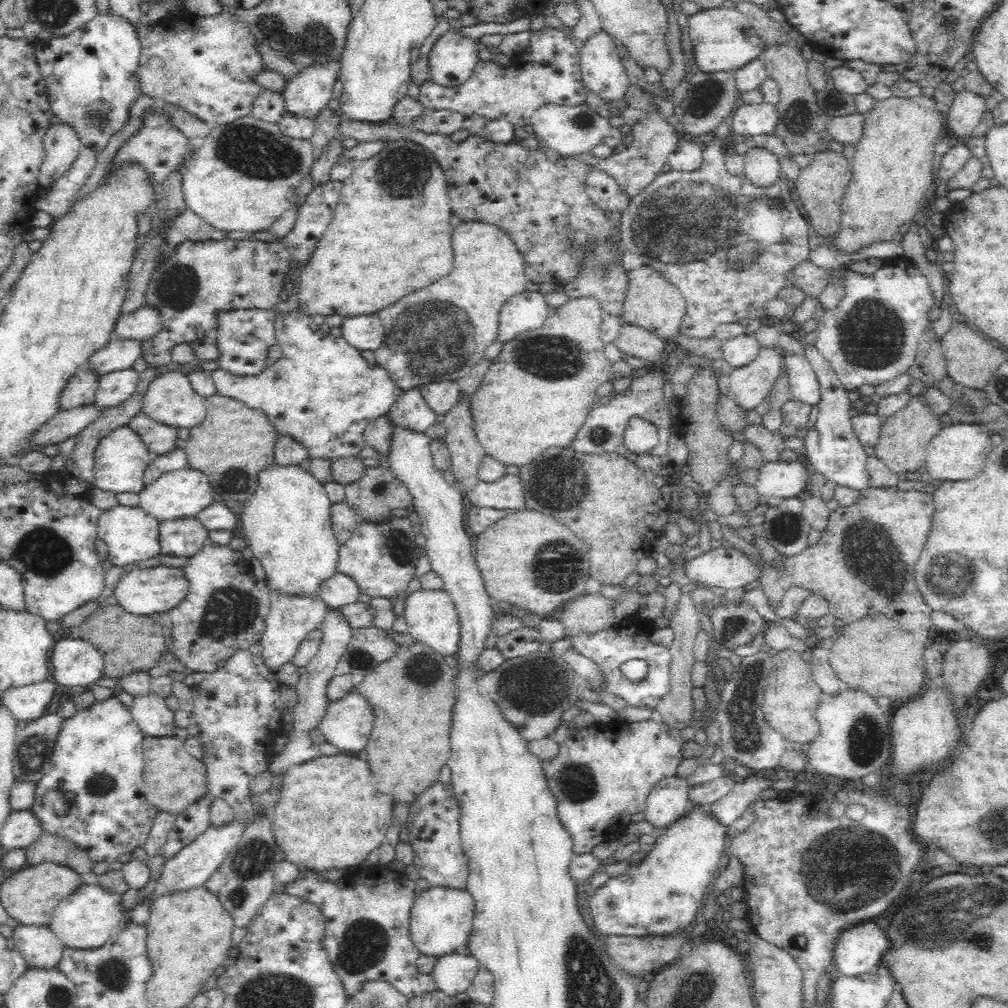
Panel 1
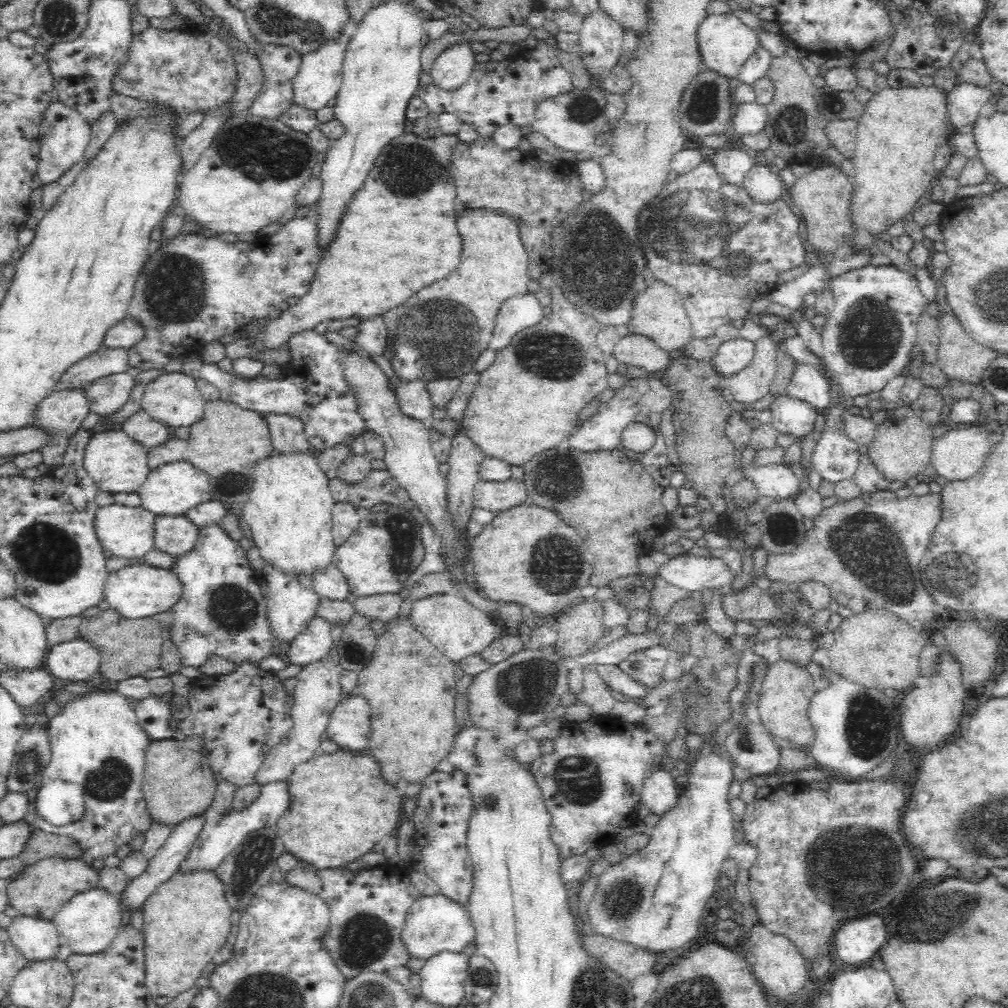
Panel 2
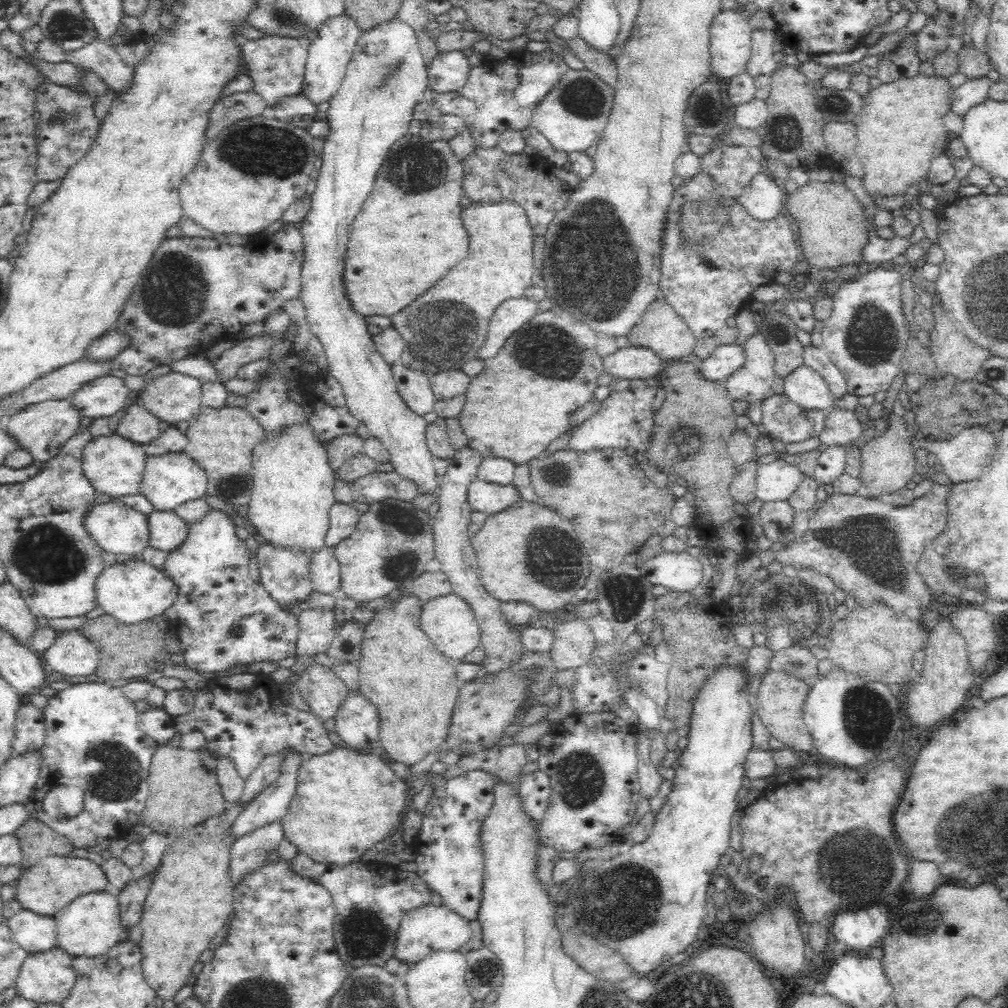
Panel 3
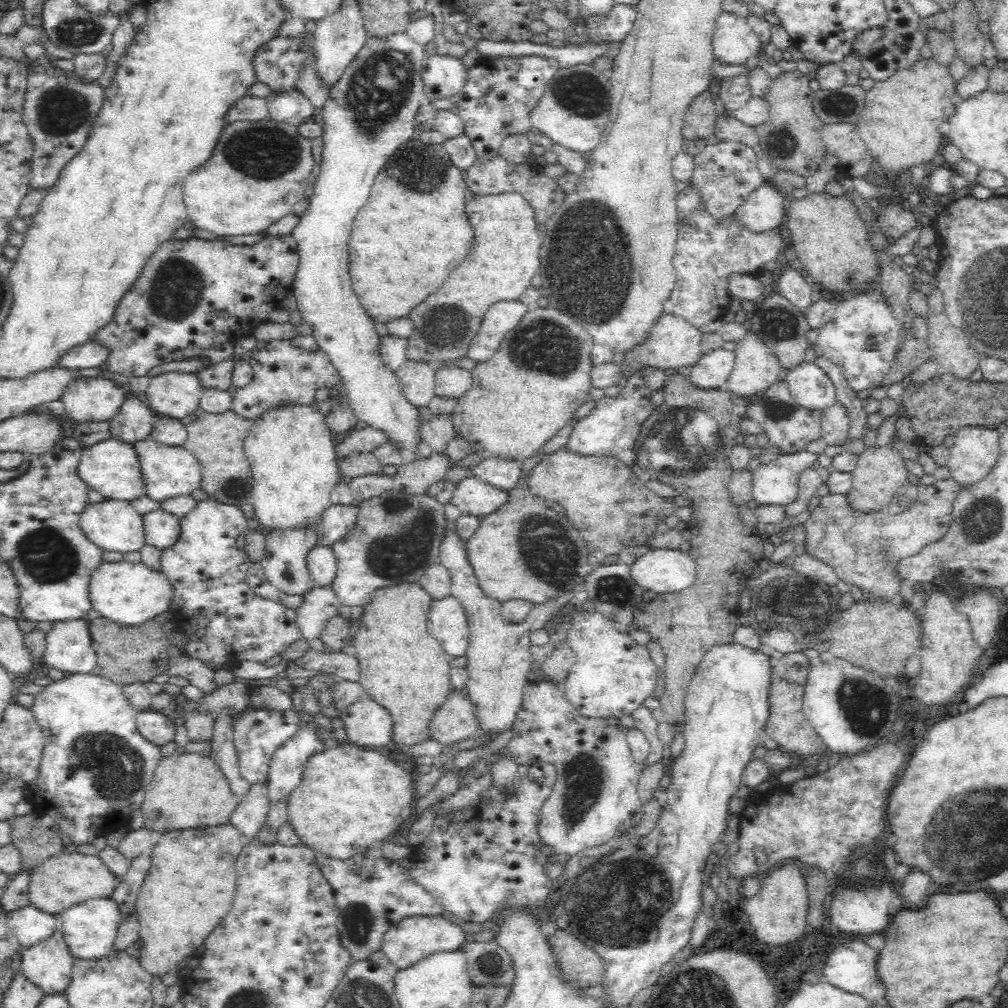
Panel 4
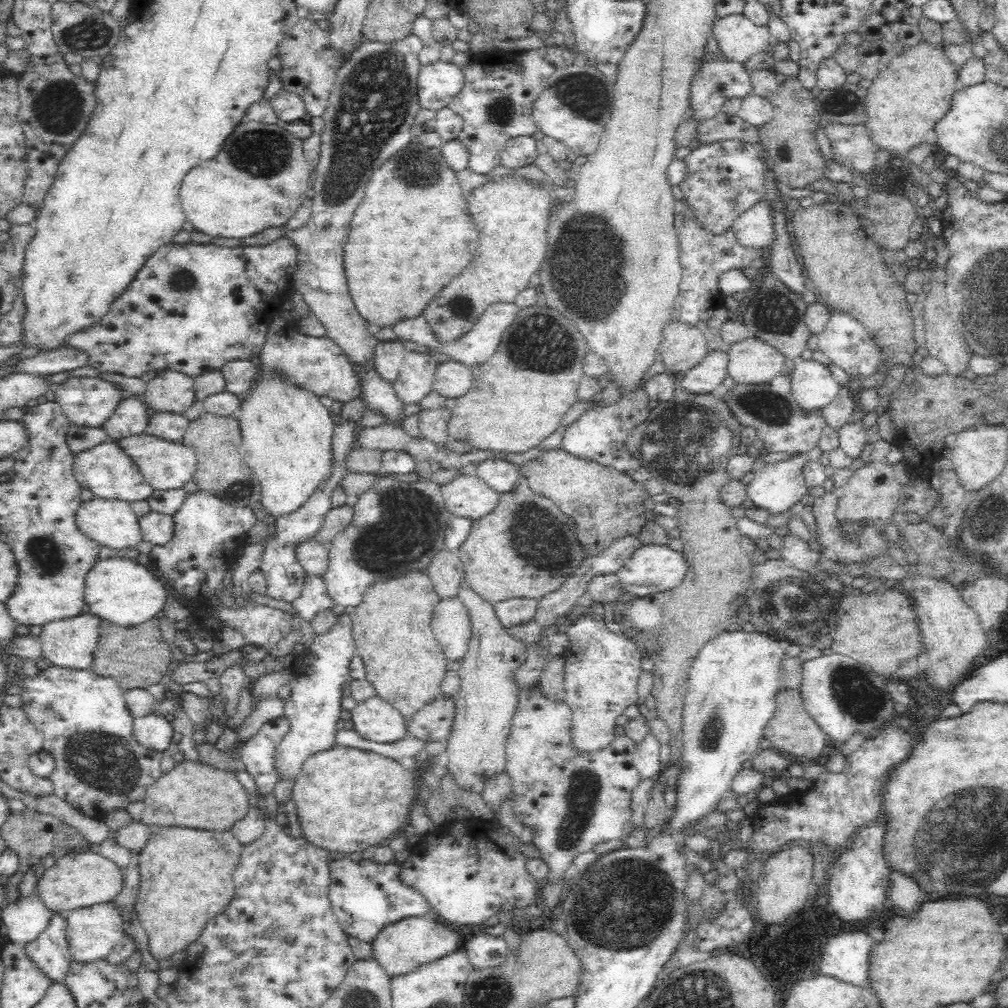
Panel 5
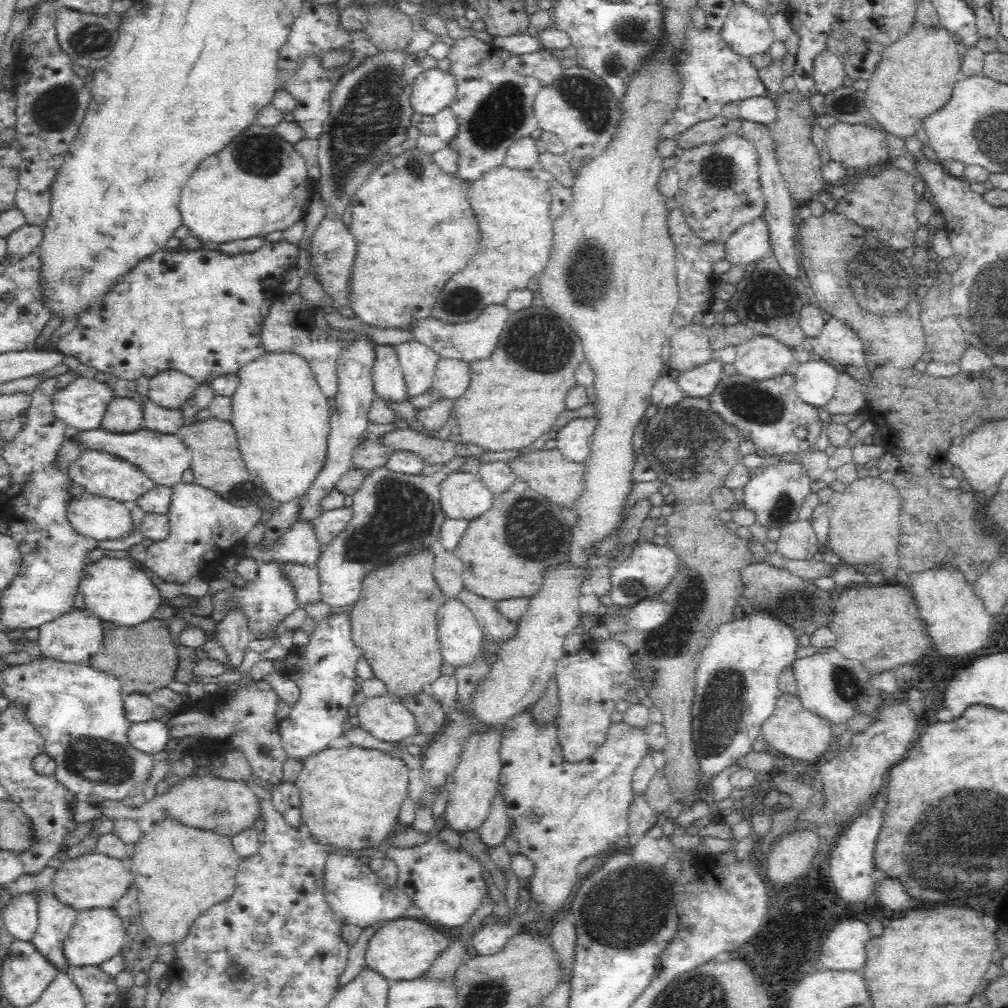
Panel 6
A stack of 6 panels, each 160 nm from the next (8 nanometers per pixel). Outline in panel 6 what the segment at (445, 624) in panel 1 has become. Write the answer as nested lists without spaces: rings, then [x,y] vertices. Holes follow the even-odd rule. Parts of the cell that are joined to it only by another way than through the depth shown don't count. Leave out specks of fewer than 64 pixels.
[[[455,598],[446,602],[442,610],[438,610],[437,637],[444,664],[452,664],[454,668],[462,668],[462,666],[474,663],[483,656],[485,647],[490,642],[470,609]]]

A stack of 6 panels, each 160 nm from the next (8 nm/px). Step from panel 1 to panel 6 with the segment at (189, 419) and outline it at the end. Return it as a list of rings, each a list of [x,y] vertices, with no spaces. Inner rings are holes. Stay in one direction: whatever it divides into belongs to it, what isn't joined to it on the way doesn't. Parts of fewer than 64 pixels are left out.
[[[166,369],[149,380],[148,397],[160,406],[178,409],[192,396],[200,385],[190,376],[178,370]]]

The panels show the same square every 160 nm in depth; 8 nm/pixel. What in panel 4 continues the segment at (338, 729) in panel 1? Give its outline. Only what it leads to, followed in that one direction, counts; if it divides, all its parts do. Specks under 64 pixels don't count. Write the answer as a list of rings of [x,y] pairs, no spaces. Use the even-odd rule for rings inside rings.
[[[364,696],[358,702],[345,706],[341,710],[341,720],[347,734],[347,743],[360,744],[360,746],[392,746],[393,717],[385,706],[378,704],[370,696]]]

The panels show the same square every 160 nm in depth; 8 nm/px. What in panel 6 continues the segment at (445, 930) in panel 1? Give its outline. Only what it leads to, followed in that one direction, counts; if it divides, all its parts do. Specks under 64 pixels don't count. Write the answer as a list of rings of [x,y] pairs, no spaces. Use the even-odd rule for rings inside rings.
[[[413,914],[386,920],[368,939],[365,950],[366,966],[387,981],[414,980],[423,976],[436,956],[446,950],[451,938],[418,921]]]

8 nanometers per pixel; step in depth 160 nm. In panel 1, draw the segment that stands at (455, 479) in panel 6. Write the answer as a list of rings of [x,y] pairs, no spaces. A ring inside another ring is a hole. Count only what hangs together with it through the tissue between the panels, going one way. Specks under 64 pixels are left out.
[[[519,475],[502,476],[494,482],[480,481],[468,498],[474,506],[495,508],[496,510],[518,510],[524,506],[524,490]]]

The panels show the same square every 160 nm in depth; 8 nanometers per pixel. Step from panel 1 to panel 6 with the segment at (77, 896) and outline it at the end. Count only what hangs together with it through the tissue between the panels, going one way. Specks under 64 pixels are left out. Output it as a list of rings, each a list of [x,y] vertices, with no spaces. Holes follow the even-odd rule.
[[[114,908],[81,910],[63,944],[64,958],[70,967],[99,966],[116,954],[126,941],[126,928]]]

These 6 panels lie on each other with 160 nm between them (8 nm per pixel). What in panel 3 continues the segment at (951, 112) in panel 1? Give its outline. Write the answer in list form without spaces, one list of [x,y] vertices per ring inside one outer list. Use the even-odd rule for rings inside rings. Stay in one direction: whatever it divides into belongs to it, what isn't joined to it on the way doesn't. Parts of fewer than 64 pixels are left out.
[[[988,75],[980,78],[967,78],[964,84],[954,87],[951,96],[951,109],[955,114],[964,116],[972,106],[989,98],[989,88],[992,80]]]

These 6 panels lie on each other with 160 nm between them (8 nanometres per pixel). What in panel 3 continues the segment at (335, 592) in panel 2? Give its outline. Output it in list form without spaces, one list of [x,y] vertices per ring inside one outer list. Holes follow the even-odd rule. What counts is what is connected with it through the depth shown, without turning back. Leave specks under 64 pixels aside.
[[[320,547],[311,552],[309,575],[313,591],[332,595],[340,590],[341,568],[335,556],[328,548]]]

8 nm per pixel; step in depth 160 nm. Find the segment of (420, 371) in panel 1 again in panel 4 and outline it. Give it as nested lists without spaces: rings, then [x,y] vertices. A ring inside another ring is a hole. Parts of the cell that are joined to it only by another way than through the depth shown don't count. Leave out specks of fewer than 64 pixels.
[[[519,192],[476,196],[466,204],[466,214],[474,226],[476,240],[462,266],[446,284],[426,298],[412,314],[414,334],[407,339],[407,358],[428,361],[436,368],[465,356],[480,328],[485,312],[498,301],[518,301],[540,268],[540,234],[536,212]]]

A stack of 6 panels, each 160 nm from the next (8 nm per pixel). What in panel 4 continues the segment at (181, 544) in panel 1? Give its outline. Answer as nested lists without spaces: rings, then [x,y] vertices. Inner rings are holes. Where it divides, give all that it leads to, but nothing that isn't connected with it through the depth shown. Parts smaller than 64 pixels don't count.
[[[153,510],[142,515],[145,544],[160,550],[172,546],[178,540],[181,528],[180,519],[163,510]]]

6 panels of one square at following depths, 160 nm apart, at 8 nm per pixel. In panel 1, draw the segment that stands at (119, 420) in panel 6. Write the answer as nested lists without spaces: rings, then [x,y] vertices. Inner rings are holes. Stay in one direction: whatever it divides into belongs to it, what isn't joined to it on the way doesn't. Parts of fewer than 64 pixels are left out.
[[[142,410],[130,419],[127,427],[143,440],[152,456],[166,454],[180,443],[177,428],[156,422]]]

